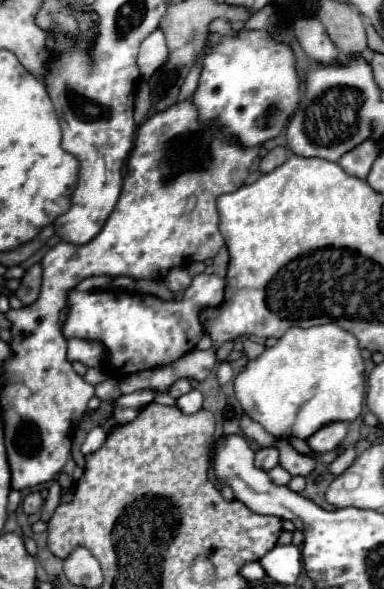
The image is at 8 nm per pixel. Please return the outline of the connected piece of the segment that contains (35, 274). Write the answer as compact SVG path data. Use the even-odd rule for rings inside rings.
M34 264L34 266L28 268L26 276L22 278L22 284L16 290L16 296L28 306L28 304L38 300L40 286L42 286L42 268L40 268L40 264Z

